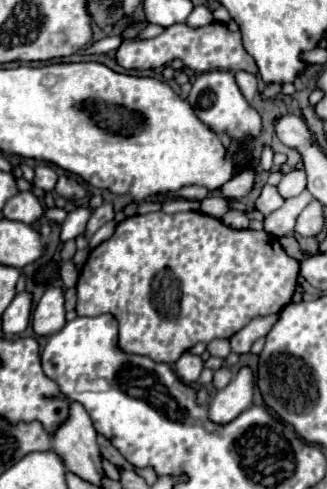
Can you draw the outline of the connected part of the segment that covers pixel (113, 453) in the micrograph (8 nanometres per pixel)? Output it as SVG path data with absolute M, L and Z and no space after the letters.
M98 435L98 445L100 445L100 451L102 451L104 459L108 459L112 465L116 465L120 469L134 469L132 465L128 465L128 461L124 461L120 451L104 435Z

